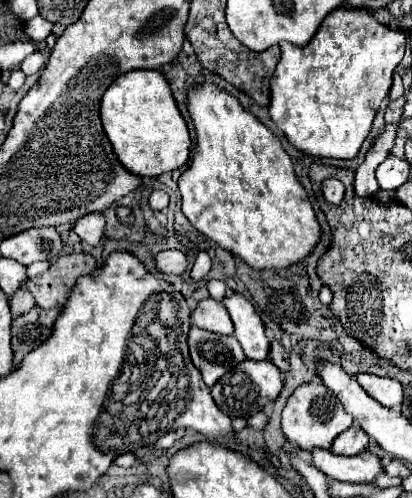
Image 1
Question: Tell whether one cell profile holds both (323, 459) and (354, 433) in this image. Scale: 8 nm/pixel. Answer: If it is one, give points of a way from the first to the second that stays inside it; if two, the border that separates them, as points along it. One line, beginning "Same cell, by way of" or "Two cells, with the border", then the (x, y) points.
Two cells, with the border (330, 449), (333, 453), (336, 453), (340, 456), (356, 456), (356, 454), (361, 454), (362, 452), (364, 452), (364, 450), (368, 449)

